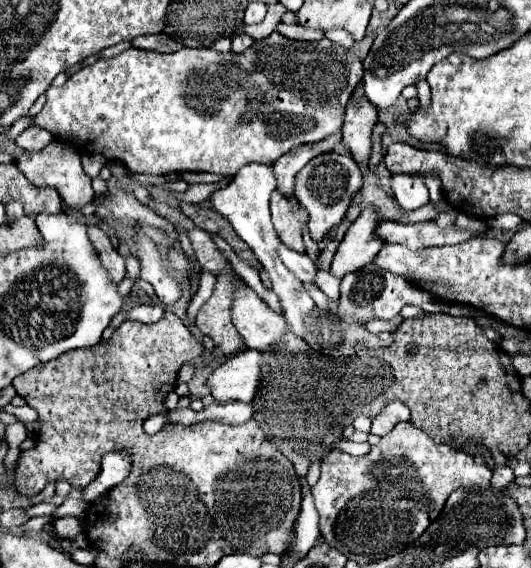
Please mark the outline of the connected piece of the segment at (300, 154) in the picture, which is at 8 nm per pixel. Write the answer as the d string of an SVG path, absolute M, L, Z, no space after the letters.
M342 133L330 135L328 139L324 139L324 141L320 141L320 143L296 147L296 149L288 151L288 155L282 155L282 157L274 163L274 175L276 175L276 179L278 179L278 191L280 191L282 195L290 197L290 195L292 195L292 189L294 189L294 177L296 177L296 173L298 173L310 159L314 159L316 155L332 151L332 149L340 143L340 135L342 135Z

